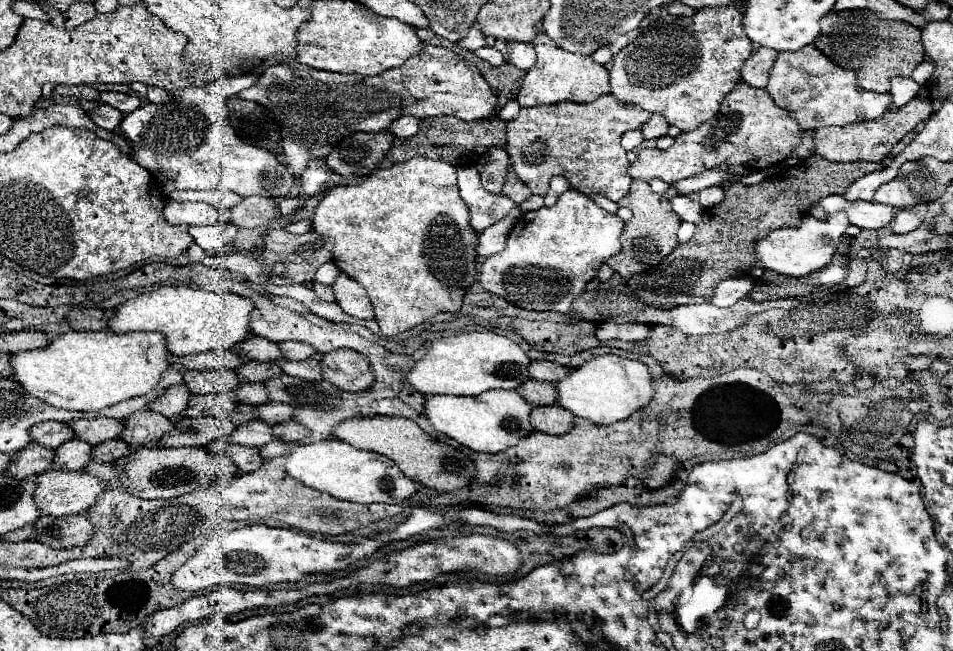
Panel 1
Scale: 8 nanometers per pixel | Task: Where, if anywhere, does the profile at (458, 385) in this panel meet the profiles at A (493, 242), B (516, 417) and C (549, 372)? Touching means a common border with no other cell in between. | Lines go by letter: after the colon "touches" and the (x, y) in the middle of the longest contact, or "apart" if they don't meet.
A: apart
B: touches (473, 395)
C: touches (527, 370)

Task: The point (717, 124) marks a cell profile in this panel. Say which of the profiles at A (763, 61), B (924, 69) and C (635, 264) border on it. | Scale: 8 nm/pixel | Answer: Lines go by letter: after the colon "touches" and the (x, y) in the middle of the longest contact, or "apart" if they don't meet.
A: touches (751, 85)
B: apart
C: touches (641, 179)

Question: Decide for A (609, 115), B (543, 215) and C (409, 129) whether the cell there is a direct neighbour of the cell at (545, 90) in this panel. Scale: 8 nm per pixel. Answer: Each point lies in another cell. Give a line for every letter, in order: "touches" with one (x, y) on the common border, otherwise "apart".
A: touches (566, 101)
B: apart
C: apart

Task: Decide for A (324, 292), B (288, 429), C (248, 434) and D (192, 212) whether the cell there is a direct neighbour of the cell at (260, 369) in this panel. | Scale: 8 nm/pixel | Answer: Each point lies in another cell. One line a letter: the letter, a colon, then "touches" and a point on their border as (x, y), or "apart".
A: apart
B: apart
C: apart
D: apart

